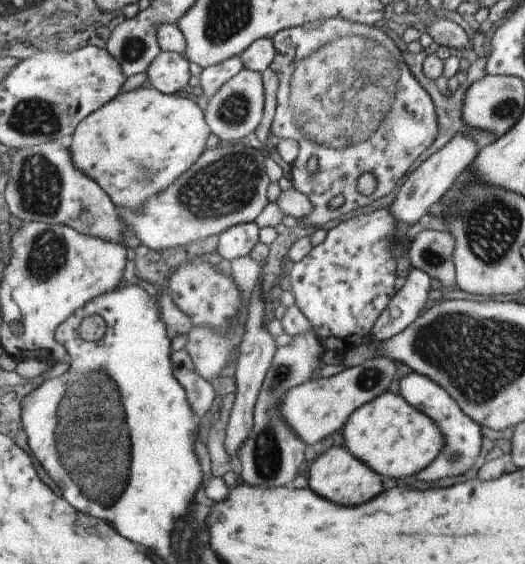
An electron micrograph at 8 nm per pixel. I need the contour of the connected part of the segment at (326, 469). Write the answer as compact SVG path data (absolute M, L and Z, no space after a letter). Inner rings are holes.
M334 445L318 457L309 469L309 487L318 495L340 503L340 505L362 505L378 497L384 489L382 477L368 467L362 459L358 459L346 445Z

